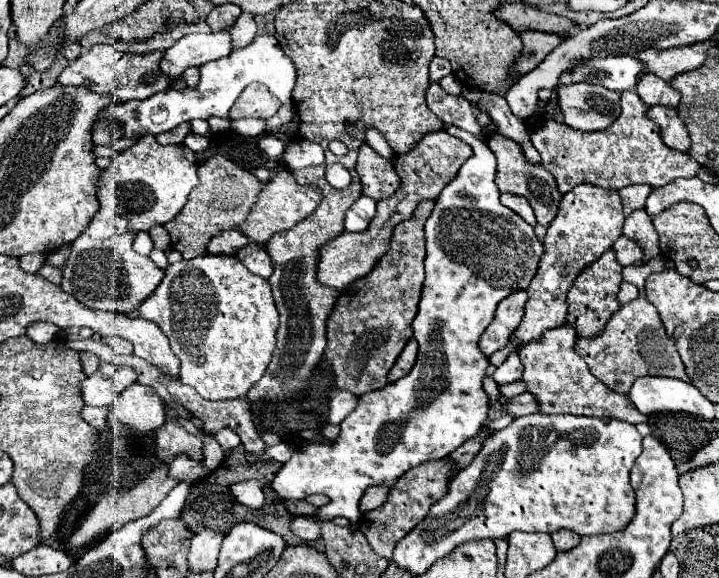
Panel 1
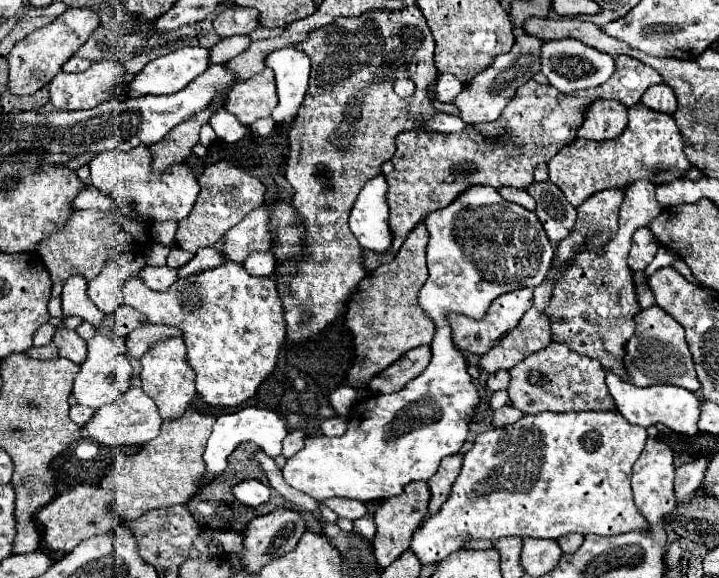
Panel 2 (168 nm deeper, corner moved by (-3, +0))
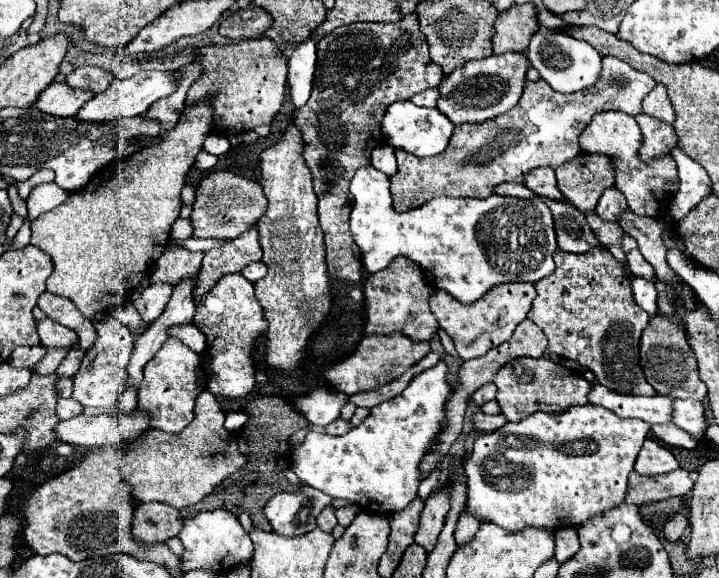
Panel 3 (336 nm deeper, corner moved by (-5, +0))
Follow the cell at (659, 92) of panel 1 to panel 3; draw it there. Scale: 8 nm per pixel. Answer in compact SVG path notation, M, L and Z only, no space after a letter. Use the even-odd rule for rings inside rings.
M656 85L642 101L642 111L650 117L656 117L666 123L674 123L674 109L666 97L666 87Z

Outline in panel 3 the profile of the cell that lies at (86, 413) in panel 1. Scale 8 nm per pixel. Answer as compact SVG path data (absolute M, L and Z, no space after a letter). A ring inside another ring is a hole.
M72 397L56 401L56 415L60 419L70 419L70 417L76 417L80 413L82 413L82 405L78 405L78 401L74 401Z

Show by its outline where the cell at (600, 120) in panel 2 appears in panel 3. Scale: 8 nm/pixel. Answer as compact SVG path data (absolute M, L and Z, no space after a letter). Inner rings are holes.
M598 113L598 117L594 117L594 121L590 121L590 125L582 131L580 149L584 153L604 153L610 157L614 165L616 189L624 193L630 211L642 217L662 217L670 195L666 191L668 183L678 183L676 161L670 155L642 161L638 153L642 139L642 131L634 117L626 117L626 113Z

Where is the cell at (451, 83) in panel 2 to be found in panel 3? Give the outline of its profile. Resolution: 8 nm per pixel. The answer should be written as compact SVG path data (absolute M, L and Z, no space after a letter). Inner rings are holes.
M428 89L428 91L424 91L424 93L418 93L418 95L414 95L410 101L414 103L414 105L420 105L420 107L434 107L434 99L438 97L438 89Z

